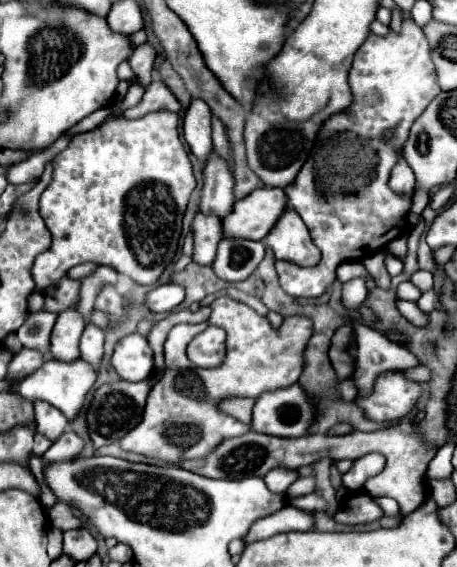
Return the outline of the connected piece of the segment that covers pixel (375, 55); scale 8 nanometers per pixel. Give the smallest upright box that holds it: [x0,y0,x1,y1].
[275,20,441,298]

